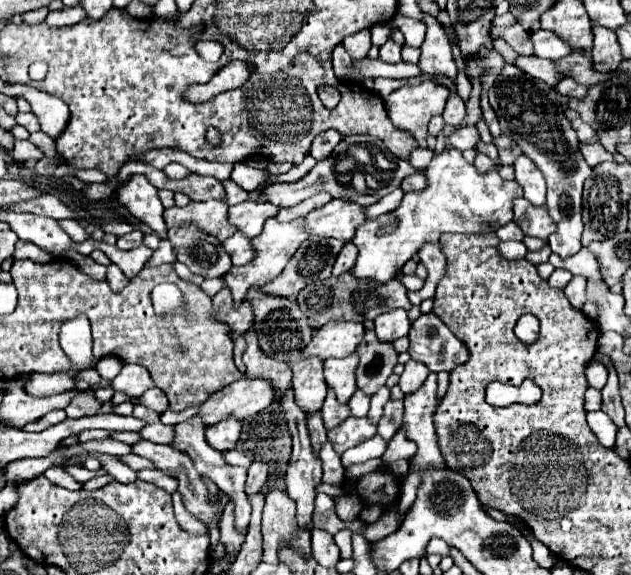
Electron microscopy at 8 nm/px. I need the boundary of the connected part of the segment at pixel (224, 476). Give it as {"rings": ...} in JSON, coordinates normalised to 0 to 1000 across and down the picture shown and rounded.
{"rings":[[[307,722],[304,729],[292,732],[292,736],[282,736],[279,739],[279,763],[276,763],[276,777],[292,777],[292,784],[307,798],[307,812],[317,826],[326,826],[333,830],[345,850],[352,857],[358,857],[368,871],[371,871],[371,892],[374,892],[374,920],[380,927],[387,927],[393,920],[393,910],[396,910],[396,875],[390,868],[390,857],[387,857],[387,840],[390,840],[390,816],[387,812],[368,812],[355,802],[355,791],[342,781],[336,781],[330,770],[326,770],[326,760],[323,760],[323,750],[326,750],[326,739],[320,736],[320,725],[317,722]]]}

